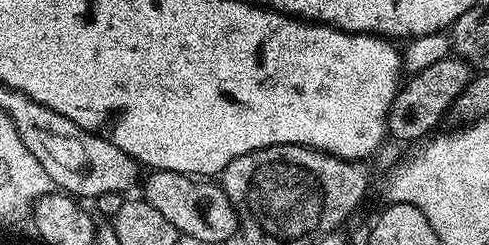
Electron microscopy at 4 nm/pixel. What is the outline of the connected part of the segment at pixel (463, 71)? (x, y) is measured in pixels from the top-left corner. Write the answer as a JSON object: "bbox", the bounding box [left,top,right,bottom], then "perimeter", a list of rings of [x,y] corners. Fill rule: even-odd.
{"bbox":[387,58,473,140],"perimeter":[[[448,58],[441,62],[433,62],[429,70],[421,70],[410,77],[411,80],[402,85],[396,92],[389,106],[387,130],[392,137],[399,140],[419,140],[430,137],[454,106],[455,100],[466,90],[471,80],[473,69],[458,58]],[[437,127],[437,128],[435,128]],[[423,136],[423,137],[422,137]]]}

